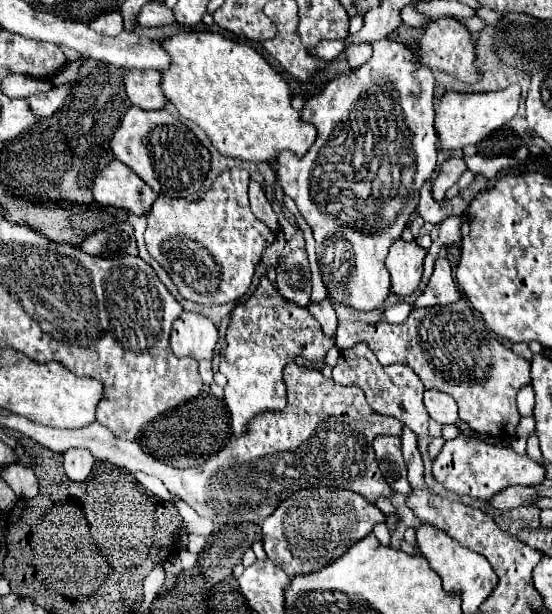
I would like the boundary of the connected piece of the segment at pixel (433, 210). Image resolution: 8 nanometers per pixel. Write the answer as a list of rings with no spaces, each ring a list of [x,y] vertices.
[[[430,181],[420,189],[420,203],[418,203],[418,213],[424,221],[428,223],[442,223],[450,213],[442,203],[436,203],[430,195]]]

